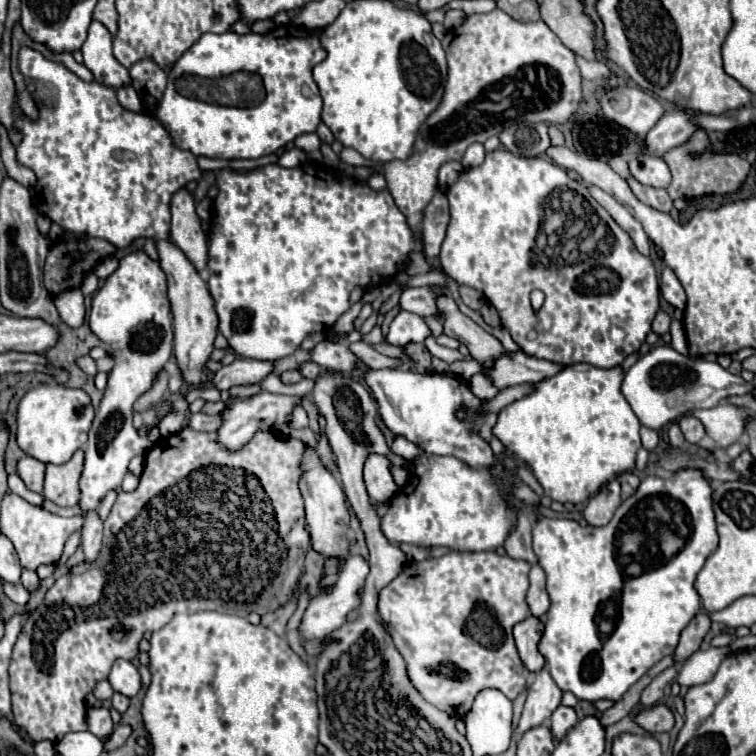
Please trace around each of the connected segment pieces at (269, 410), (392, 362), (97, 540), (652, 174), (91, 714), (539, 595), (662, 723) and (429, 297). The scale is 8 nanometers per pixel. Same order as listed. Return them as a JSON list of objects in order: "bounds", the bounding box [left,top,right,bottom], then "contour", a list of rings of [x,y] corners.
[{"bounds":[218,391,302,449],"contour":[[[262,391],[250,399],[232,397],[232,403],[228,403],[226,409],[222,411],[224,423],[218,429],[218,441],[222,441],[222,445],[226,445],[228,449],[240,449],[242,445],[246,445],[246,441],[250,441],[250,437],[254,437],[258,429],[280,429],[286,423],[286,417],[298,405],[302,405],[302,397],[274,395],[268,391]]]},{"bounds":[350,343,400,369],"contour":[[[352,343],[350,345],[350,351],[354,351],[368,367],[372,369],[386,369],[386,367],[396,367],[400,361],[398,359],[390,359],[390,357],[384,357],[380,355],[378,351],[374,351],[368,343]]]},{"bounds":[82,513,102,563],"contour":[[[88,513],[84,519],[82,547],[84,547],[86,561],[88,563],[96,561],[96,557],[100,555],[100,549],[102,549],[102,521],[100,521],[98,513]]]},{"bounds":[630,155,670,187],"contour":[[[640,155],[630,159],[630,173],[642,185],[648,187],[668,187],[670,183],[670,169],[662,157]]]},{"bounds":[88,708,114,739],"contour":[[[107,708],[88,709],[88,731],[94,733],[98,739],[106,739],[108,735],[112,735],[114,723],[110,719],[110,711]]]},{"bounds":[526,565,550,617],"contour":[[[532,565],[530,569],[530,587],[526,593],[526,601],[534,617],[542,617],[550,609],[550,597],[546,593],[546,573],[540,565]]]},{"bounds":[632,703,674,735],"contour":[[[664,703],[646,707],[640,713],[632,715],[632,719],[636,725],[640,725],[644,731],[648,731],[652,735],[662,733],[662,731],[670,731],[674,727],[674,715]]]},{"bounds":[400,287,438,317],"contour":[[[418,287],[418,289],[404,289],[400,295],[400,307],[410,313],[418,313],[422,317],[438,317],[434,295],[430,293],[430,287]]]}]

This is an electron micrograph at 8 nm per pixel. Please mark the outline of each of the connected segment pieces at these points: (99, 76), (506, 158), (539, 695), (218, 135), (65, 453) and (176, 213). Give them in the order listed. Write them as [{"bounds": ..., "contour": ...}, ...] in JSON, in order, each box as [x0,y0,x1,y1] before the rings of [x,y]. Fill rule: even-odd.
[{"bounds":[82,21,130,87],"contour":[[[92,21],[88,29],[88,39],[82,45],[84,65],[94,73],[94,79],[108,87],[130,85],[128,69],[122,67],[112,55],[112,35],[100,23]]]},{"bounds":[440,149,660,369],"contour":[[[496,149],[486,153],[482,165],[462,171],[458,181],[448,187],[446,195],[450,201],[450,223],[440,249],[442,271],[458,285],[482,291],[488,303],[498,311],[502,327],[526,355],[560,365],[590,363],[600,369],[610,369],[640,349],[650,333],[660,301],[656,267],[650,257],[634,247],[630,235],[620,229],[582,181],[574,179],[546,157],[518,157],[510,151]],[[558,189],[562,189],[560,201],[552,203]],[[554,211],[564,217],[562,227],[546,231],[546,245],[538,247],[544,213],[550,215]],[[534,289],[546,295],[538,311],[534,311],[530,303],[530,293]]]},{"bounds":[516,669,562,737],"contour":[[[542,669],[534,675],[534,683],[528,687],[528,697],[524,703],[524,711],[520,723],[516,727],[516,735],[522,737],[528,729],[546,725],[548,717],[560,705],[562,691],[558,689],[556,681],[550,677],[548,669]]]},{"bounds":[156,23,326,159],"contour":[[[292,23],[276,27],[266,35],[236,35],[232,31],[224,35],[204,33],[200,41],[178,59],[174,69],[168,71],[168,87],[164,91],[162,101],[156,107],[156,115],[158,119],[162,119],[162,125],[168,129],[174,143],[180,149],[192,151],[196,157],[204,155],[218,159],[258,159],[264,155],[272,155],[298,135],[314,133],[320,125],[322,97],[318,87],[314,85],[312,69],[324,59],[326,49],[322,47],[318,33]]]},{"bounds":[16,385,94,465],"contour":[[[38,385],[36,389],[30,389],[18,403],[16,443],[26,455],[42,463],[62,465],[70,461],[76,449],[84,447],[92,419],[94,409],[90,405],[90,397],[82,389],[68,389],[64,385]]]},{"bounds":[170,187,206,269],"contour":[[[186,187],[178,189],[172,197],[170,237],[196,269],[202,269],[206,265],[206,235],[202,233],[200,219],[196,215],[196,201]]]}]

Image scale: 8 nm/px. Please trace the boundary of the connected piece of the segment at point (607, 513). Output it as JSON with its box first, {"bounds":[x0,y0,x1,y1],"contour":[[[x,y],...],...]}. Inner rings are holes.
{"bounds":[584,479,635,527],"contour":[[[618,479],[610,481],[610,485],[606,485],[606,489],[602,489],[602,493],[598,493],[594,499],[588,501],[588,505],[584,509],[586,523],[594,525],[594,527],[608,525],[608,521],[612,519],[618,505],[634,493],[635,491],[625,492],[625,490],[622,492]]]}

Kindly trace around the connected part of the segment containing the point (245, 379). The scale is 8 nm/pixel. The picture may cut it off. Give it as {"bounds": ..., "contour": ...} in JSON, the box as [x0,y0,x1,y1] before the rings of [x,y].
{"bounds":[212,359,274,389],"contour":[[[236,359],[234,363],[216,371],[212,381],[216,383],[218,389],[230,389],[230,387],[236,387],[236,385],[260,383],[270,373],[274,373],[274,363],[272,361]]]}

